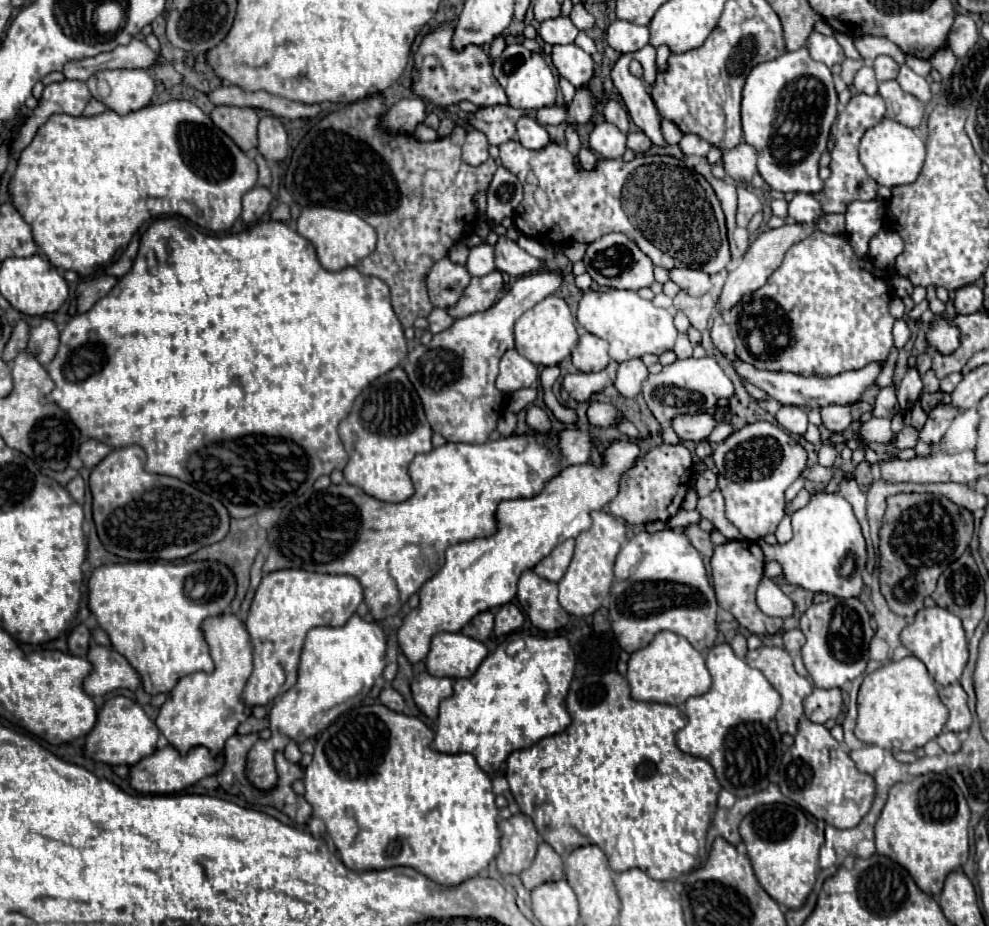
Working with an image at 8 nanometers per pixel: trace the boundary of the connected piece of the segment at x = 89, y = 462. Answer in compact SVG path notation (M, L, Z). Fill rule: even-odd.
M85 440L81 446L79 446L79 458L83 460L85 468L93 468L97 466L97 462L101 462L101 458L105 458L109 454L109 446L99 442L99 440Z

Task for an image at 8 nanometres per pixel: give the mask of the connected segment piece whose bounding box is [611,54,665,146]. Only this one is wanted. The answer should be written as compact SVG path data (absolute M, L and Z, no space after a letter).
M623 54L615 60L611 70L613 86L617 88L627 112L631 114L631 120L649 136L649 140L655 146L665 146L661 134L661 118L655 108L655 102L649 96L643 80L629 72L629 62L631 62L629 54Z

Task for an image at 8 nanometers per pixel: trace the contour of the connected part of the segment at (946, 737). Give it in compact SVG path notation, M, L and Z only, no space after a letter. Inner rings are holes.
M941 732L941 734L937 736L937 742L939 742L939 746L941 746L947 754L953 754L953 752L957 752L957 750L961 748L961 742L959 742L959 738L957 738L955 732Z

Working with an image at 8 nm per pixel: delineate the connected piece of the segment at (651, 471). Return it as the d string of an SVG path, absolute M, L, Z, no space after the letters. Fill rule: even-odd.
M661 434L642 439L639 445L646 446L647 454L635 462L629 474L625 474L625 478L621 478L621 490L617 498L609 502L603 510L615 518L623 518L627 524L633 526L645 526L655 520L665 522L677 514L689 490L689 480L693 470L691 450L683 444L665 444Z

